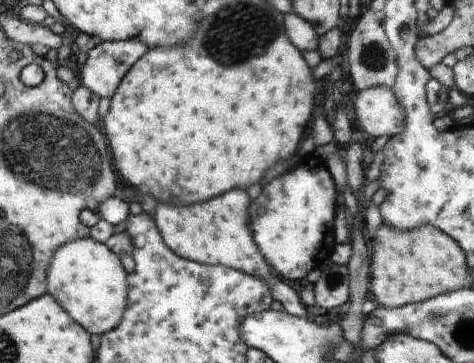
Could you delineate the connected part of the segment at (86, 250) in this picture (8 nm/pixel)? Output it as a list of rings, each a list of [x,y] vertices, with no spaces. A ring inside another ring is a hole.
[[[89,236],[56,249],[47,270],[47,294],[55,297],[88,332],[102,336],[122,323],[130,294],[128,276],[118,255]]]

